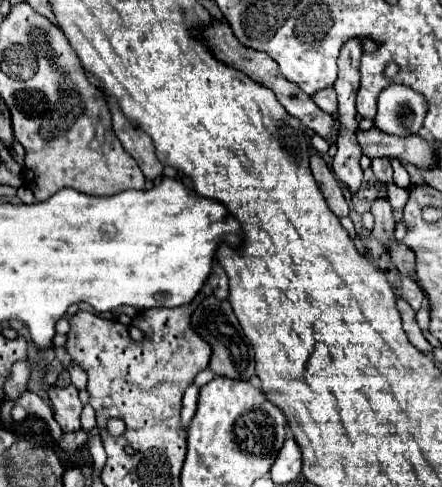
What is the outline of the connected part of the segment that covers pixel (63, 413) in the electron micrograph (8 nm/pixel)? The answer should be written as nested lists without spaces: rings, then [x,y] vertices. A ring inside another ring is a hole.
[[[73,385],[59,389],[53,387],[49,391],[51,403],[53,403],[53,415],[55,421],[61,425],[63,431],[79,431],[79,415],[81,415],[81,401],[77,395],[77,389]]]

